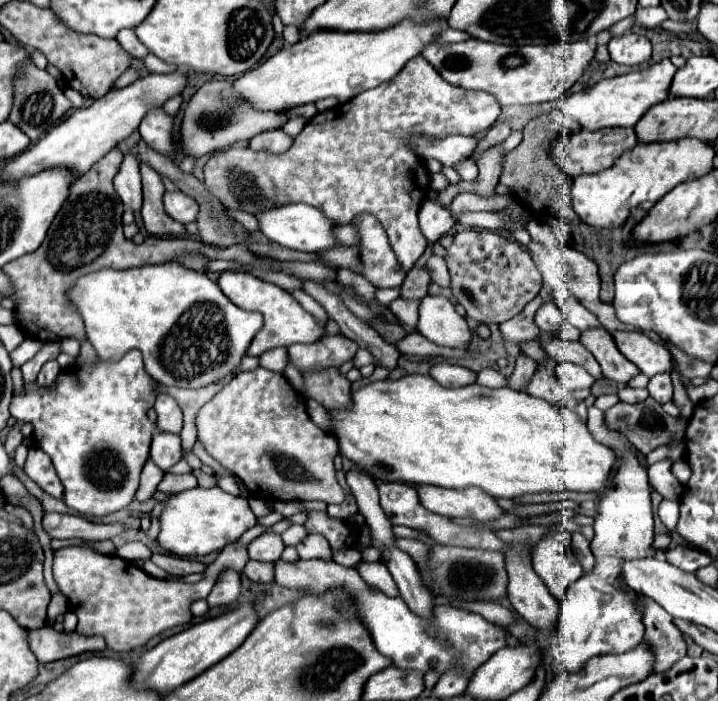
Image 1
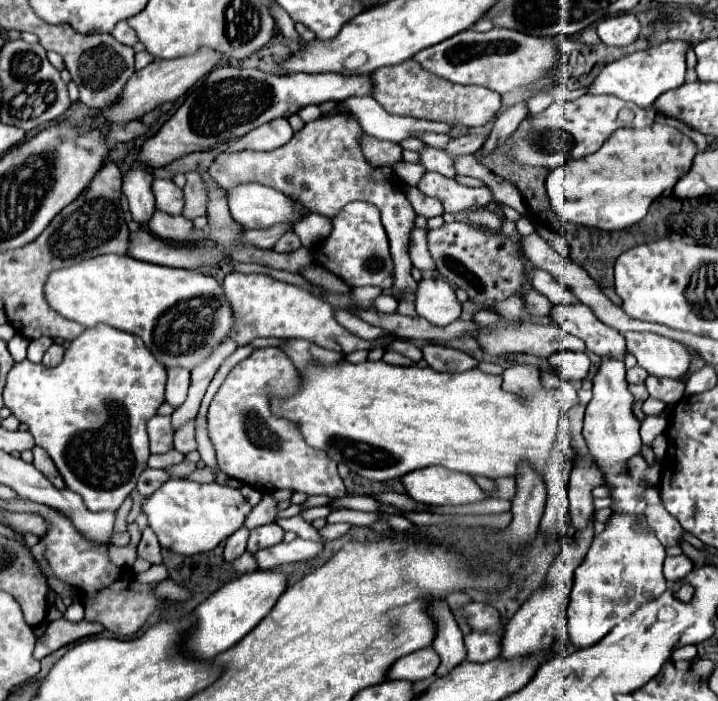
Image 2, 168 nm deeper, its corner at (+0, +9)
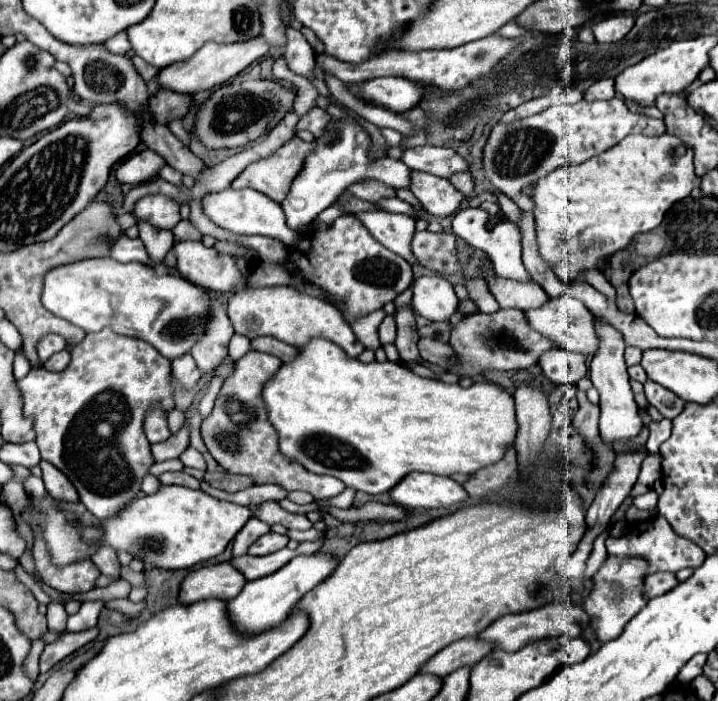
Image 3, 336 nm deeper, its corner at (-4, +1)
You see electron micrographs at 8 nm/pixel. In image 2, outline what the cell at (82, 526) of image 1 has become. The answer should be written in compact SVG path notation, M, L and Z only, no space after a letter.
M5 513L5 519L15 533L27 531L41 537L43 533L49 531L49 521L45 521L45 517L37 513Z

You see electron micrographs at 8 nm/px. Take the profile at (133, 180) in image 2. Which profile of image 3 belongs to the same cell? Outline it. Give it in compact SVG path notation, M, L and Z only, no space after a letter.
M139 223L139 239L143 241L149 259L155 265L161 265L165 255L173 245L173 233L163 229L153 229L149 223Z

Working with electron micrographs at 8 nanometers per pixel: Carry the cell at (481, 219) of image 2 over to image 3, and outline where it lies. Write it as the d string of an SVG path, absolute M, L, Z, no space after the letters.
M467 207L453 215L453 235L461 237L465 243L469 243L475 249L481 249L491 259L495 273L501 277L517 279L517 281L529 281L531 277L525 273L525 267L521 265L521 233L515 223L511 223L505 217L491 217L485 209L479 207Z

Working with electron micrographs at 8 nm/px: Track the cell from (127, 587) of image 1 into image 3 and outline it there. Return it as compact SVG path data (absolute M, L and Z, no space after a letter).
M39 537L35 539L35 545L33 545L33 559L35 559L35 569L41 575L43 583L47 583L49 587L63 591L63 593L91 591L95 587L97 577L101 575L93 561L79 561L77 565L55 567L49 561L45 541L41 541Z

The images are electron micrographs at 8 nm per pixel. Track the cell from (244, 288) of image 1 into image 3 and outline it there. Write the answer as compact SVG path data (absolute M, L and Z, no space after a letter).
M247 287L243 291L237 291L229 299L227 313L229 313L229 319L233 321L235 333L241 333L249 339L271 335L293 347L301 347L311 337L325 337L329 341L335 341L349 357L357 357L365 349L357 341L355 333L345 323L343 315L335 305L331 305L325 299L311 297L307 293L297 293L295 287L261 287L261 289Z

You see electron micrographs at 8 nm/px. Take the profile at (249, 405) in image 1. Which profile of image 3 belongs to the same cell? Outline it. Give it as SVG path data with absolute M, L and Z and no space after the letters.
M249 351L235 363L235 371L223 383L215 399L213 411L201 423L201 437L205 441L205 447L225 471L249 475L257 481L257 485L275 483L287 491L307 491L315 497L315 501L335 497L345 489L343 481L331 475L309 473L307 469L301 469L301 465L297 465L295 461L285 461L285 457L281 457L281 451L277 447L277 433L273 425L269 425L267 411L261 401L263 383L271 375L275 375L279 367L279 357L271 357L269 353L257 351Z

